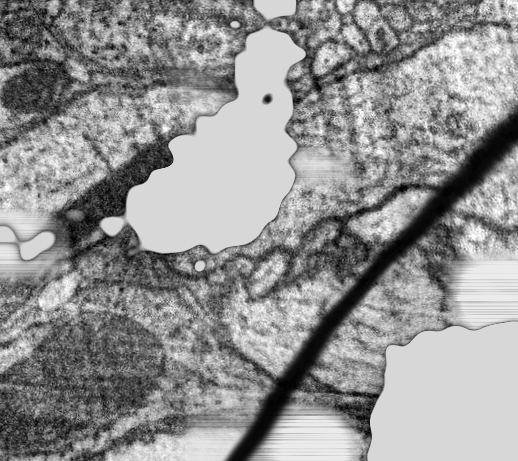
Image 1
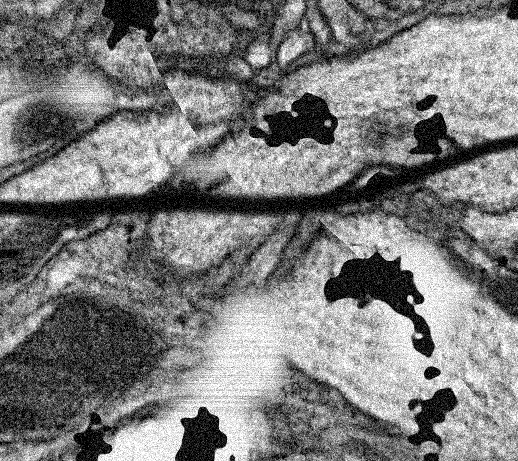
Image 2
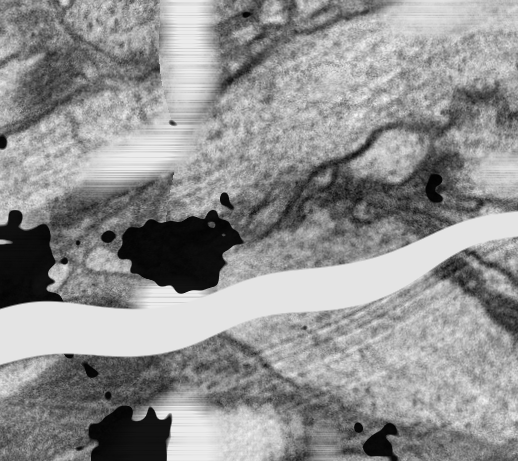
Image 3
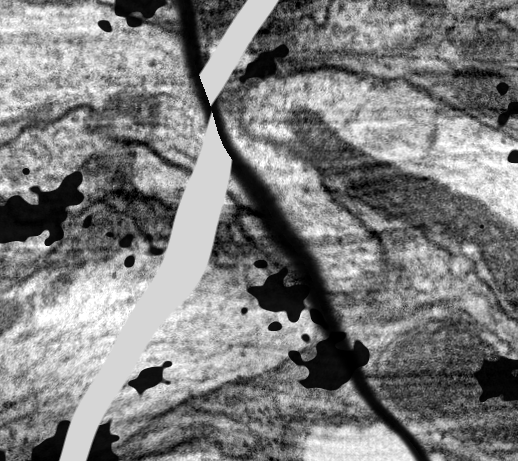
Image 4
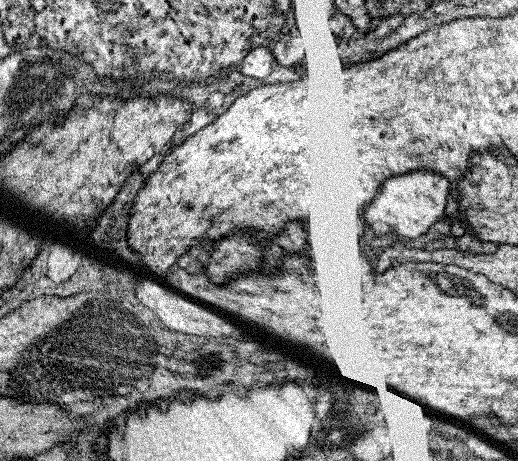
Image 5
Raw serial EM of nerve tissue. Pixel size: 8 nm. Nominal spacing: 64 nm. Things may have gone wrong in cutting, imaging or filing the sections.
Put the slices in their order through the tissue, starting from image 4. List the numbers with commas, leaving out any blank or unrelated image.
4, 2, 1, 3, 5

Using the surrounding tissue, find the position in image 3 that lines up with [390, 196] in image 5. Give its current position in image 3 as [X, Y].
[378, 145]

